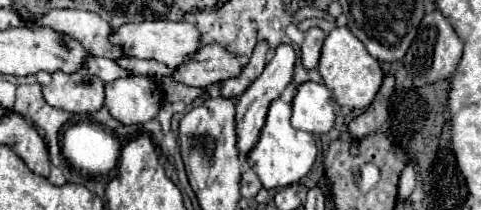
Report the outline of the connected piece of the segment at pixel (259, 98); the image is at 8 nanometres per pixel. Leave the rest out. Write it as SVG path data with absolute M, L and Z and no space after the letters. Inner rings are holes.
M279 45L275 49L273 59L265 65L265 71L261 73L261 77L257 81L253 81L253 85L237 99L237 103L235 103L235 131L237 131L237 149L239 149L241 159L245 159L249 155L249 151L253 149L253 145L257 145L257 137L261 135L261 129L265 125L269 105L275 99L279 99L281 93L285 91L285 87L291 83L293 65L295 65L293 47L291 45Z

